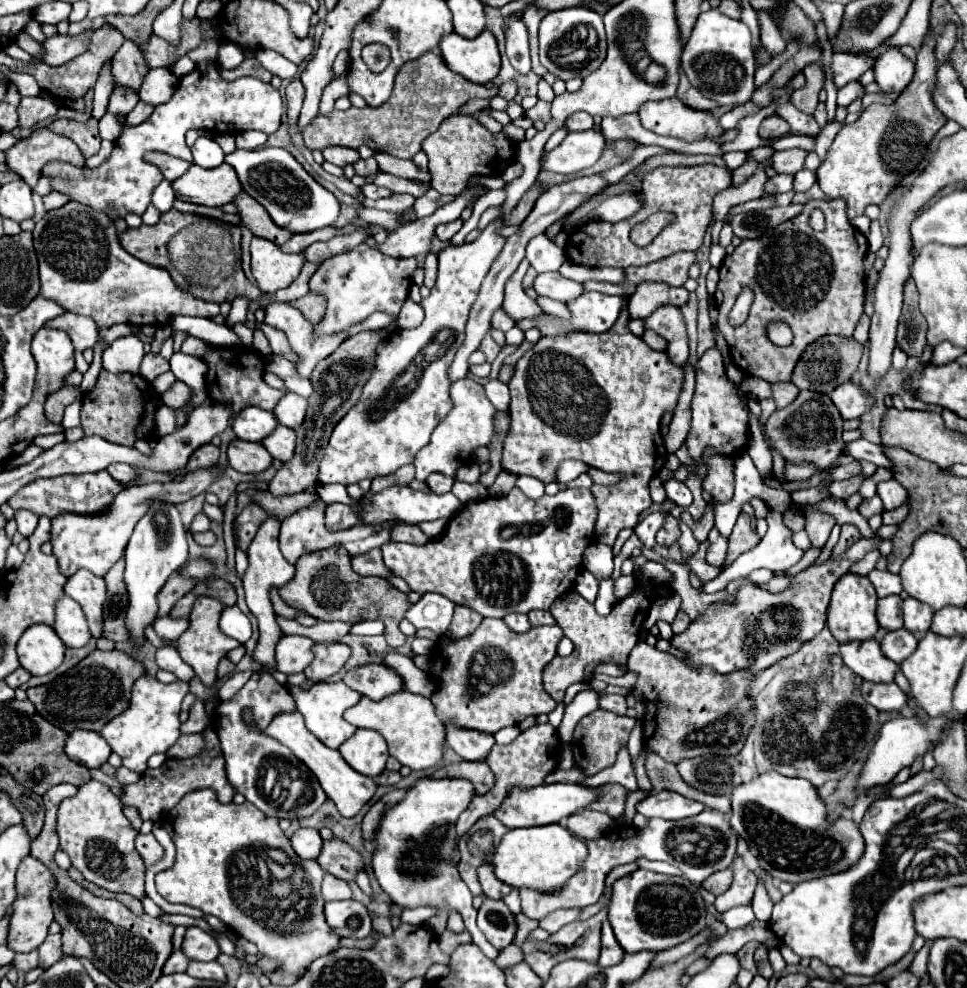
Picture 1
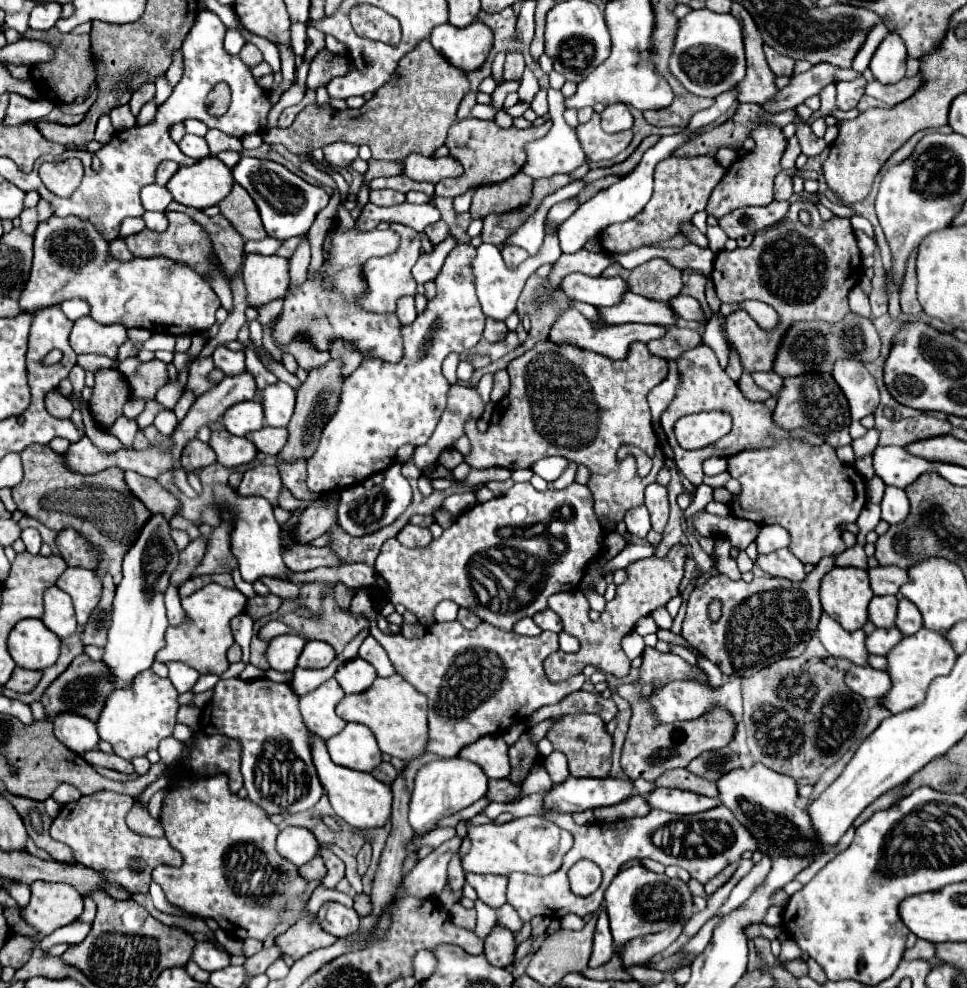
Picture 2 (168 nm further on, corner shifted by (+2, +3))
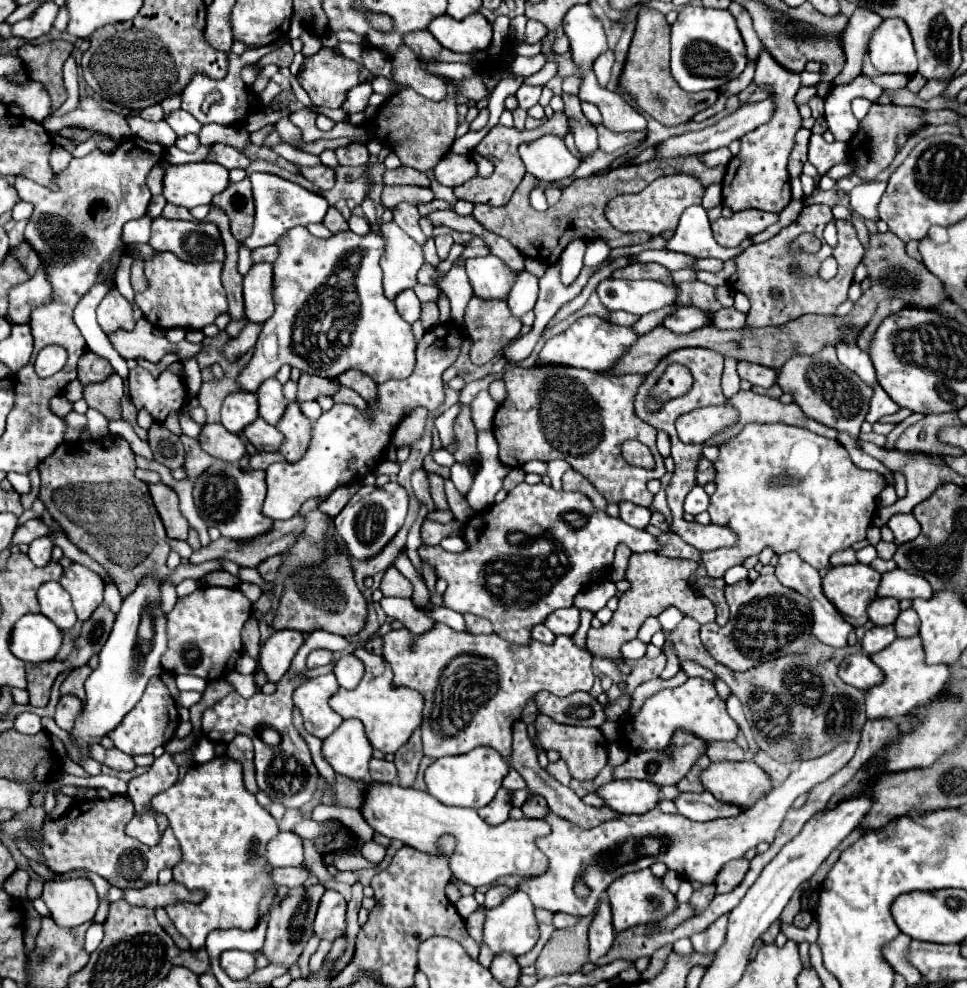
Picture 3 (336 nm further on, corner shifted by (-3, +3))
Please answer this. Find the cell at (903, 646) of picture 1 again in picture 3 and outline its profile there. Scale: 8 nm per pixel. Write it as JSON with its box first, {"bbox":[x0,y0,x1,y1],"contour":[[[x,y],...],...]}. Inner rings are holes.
{"bbox":[862,625,896,655],"contour":[[[894,625],[872,627],[872,629],[864,635],[864,639],[862,639],[862,649],[864,649],[868,655],[874,655],[874,653],[880,653],[882,649],[886,649],[894,639],[896,639]]]}

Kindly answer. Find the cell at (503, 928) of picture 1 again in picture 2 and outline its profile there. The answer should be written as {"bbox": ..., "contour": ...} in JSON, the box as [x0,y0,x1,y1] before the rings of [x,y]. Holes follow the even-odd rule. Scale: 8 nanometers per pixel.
{"bbox":[485,925,515,967],"contour":[[[495,925],[485,939],[485,957],[495,967],[509,967],[515,961],[515,939],[513,933]]]}

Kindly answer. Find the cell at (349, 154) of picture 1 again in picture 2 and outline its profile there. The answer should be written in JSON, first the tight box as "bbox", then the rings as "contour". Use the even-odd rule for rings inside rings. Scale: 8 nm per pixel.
{"bbox":[323,143,357,167],"contour":[[[349,143],[327,145],[323,149],[323,153],[325,153],[325,161],[335,165],[335,167],[347,167],[357,159],[357,147],[349,145]]]}

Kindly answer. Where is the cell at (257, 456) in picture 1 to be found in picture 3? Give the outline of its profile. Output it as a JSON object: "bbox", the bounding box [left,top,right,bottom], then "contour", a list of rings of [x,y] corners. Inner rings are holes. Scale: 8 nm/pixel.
{"bbox":[198,425,246,463],"contour":[[[204,425],[198,437],[202,449],[212,457],[228,463],[238,463],[246,455],[246,445],[238,435],[232,435],[224,425]]]}

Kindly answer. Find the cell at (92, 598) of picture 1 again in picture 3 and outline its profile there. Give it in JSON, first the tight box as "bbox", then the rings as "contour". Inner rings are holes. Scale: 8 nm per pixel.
{"bbox":[60,563,104,621],"contour":[[[74,563],[66,567],[60,585],[70,593],[80,621],[86,621],[88,615],[102,603],[102,591],[104,591],[102,579],[94,571],[82,565]]]}

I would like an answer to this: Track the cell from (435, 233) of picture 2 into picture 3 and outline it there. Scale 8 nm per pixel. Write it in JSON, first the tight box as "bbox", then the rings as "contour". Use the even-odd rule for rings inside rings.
{"bbox":[434,235,452,259],"contour":[[[438,235],[438,237],[434,237],[434,241],[436,241],[436,249],[438,249],[438,255],[440,255],[440,259],[446,259],[448,257],[448,251],[450,251],[450,247],[452,247],[452,237],[450,235]]]}

